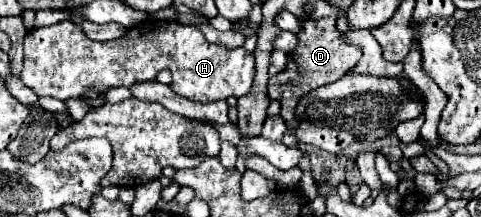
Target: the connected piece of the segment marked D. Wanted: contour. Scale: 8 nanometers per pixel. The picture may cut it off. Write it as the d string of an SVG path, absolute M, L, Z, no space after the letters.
M305 19L301 23L303 31L297 35L299 47L289 55L285 71L269 79L269 97L281 101L281 117L289 127L295 127L295 105L305 93L337 81L361 59L361 49L347 45L343 35L335 29L335 19Z

